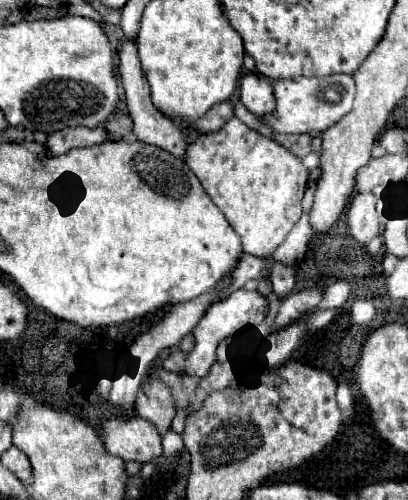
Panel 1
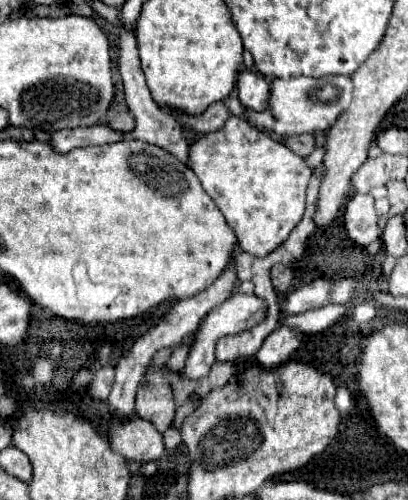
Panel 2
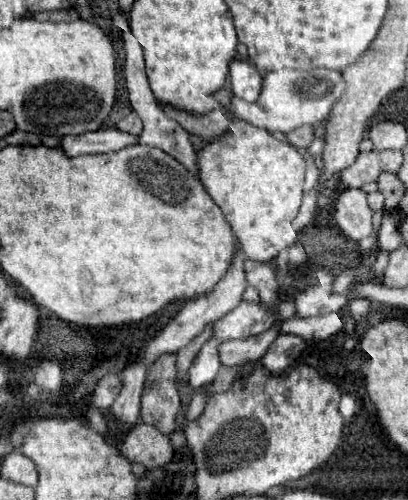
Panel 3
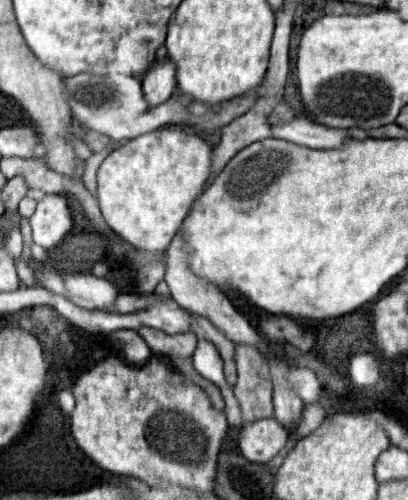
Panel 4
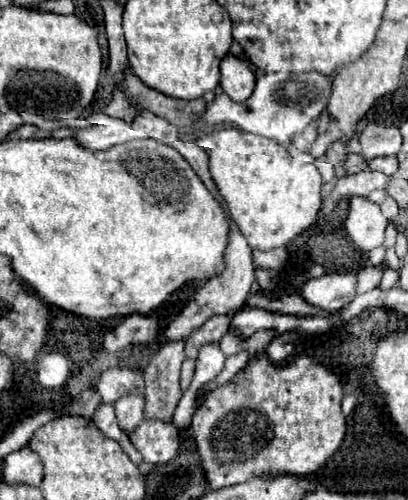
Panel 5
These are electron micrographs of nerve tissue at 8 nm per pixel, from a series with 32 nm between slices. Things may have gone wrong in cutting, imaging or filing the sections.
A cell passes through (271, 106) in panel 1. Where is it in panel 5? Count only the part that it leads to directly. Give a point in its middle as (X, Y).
(237, 79)

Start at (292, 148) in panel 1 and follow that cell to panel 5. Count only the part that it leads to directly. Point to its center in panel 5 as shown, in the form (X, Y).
(303, 141)

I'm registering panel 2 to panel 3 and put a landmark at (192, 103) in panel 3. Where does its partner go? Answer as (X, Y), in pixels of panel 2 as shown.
(187, 97)

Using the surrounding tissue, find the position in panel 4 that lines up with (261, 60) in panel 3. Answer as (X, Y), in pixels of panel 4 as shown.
(141, 66)

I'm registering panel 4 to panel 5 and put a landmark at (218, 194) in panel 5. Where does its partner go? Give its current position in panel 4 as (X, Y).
(199, 193)

